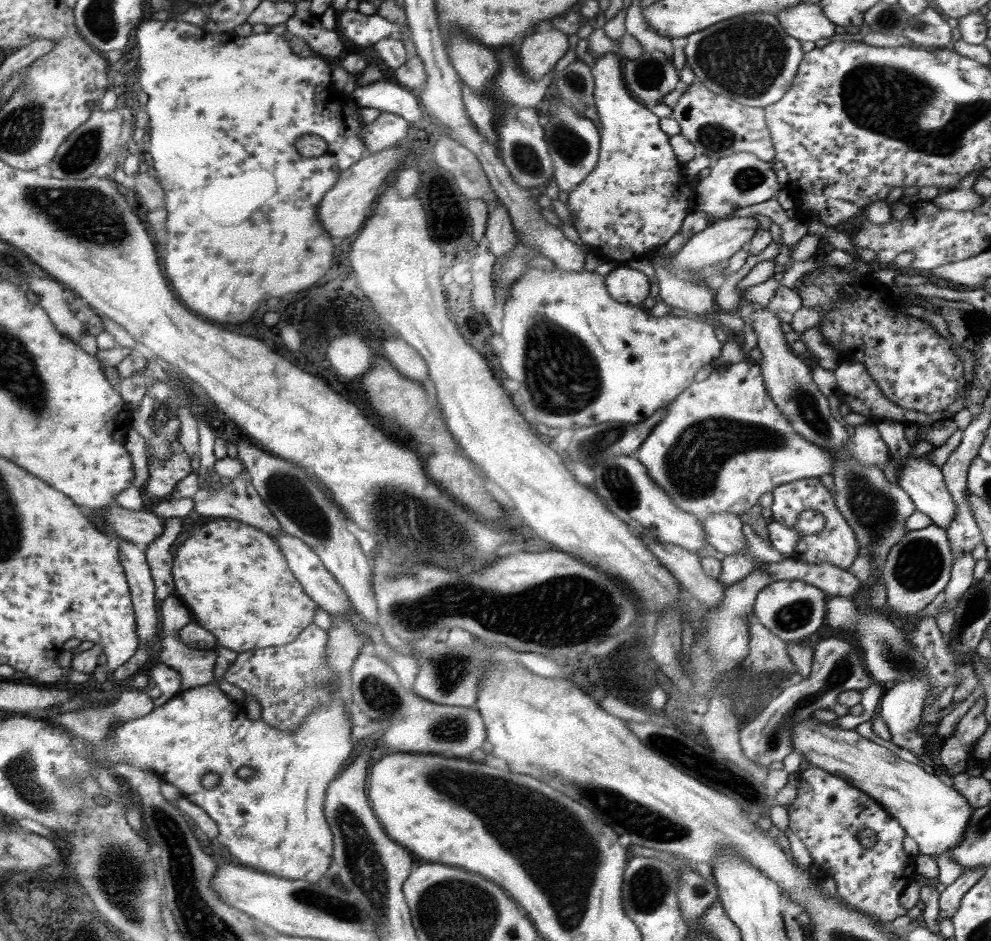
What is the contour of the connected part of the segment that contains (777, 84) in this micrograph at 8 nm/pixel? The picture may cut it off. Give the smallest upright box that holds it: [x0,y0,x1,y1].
[684,14,805,109]

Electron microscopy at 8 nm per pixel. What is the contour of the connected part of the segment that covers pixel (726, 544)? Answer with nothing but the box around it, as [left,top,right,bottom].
[700,512,747,556]

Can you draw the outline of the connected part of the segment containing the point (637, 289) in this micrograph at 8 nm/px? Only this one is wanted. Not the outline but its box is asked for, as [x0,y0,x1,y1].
[604,264,650,307]

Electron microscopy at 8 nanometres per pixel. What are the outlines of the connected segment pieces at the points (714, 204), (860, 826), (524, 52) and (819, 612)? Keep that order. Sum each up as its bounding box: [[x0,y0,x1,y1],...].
[[695,152,781,219],[788,765,916,922],[518,28,568,80],[754,580,828,641]]

